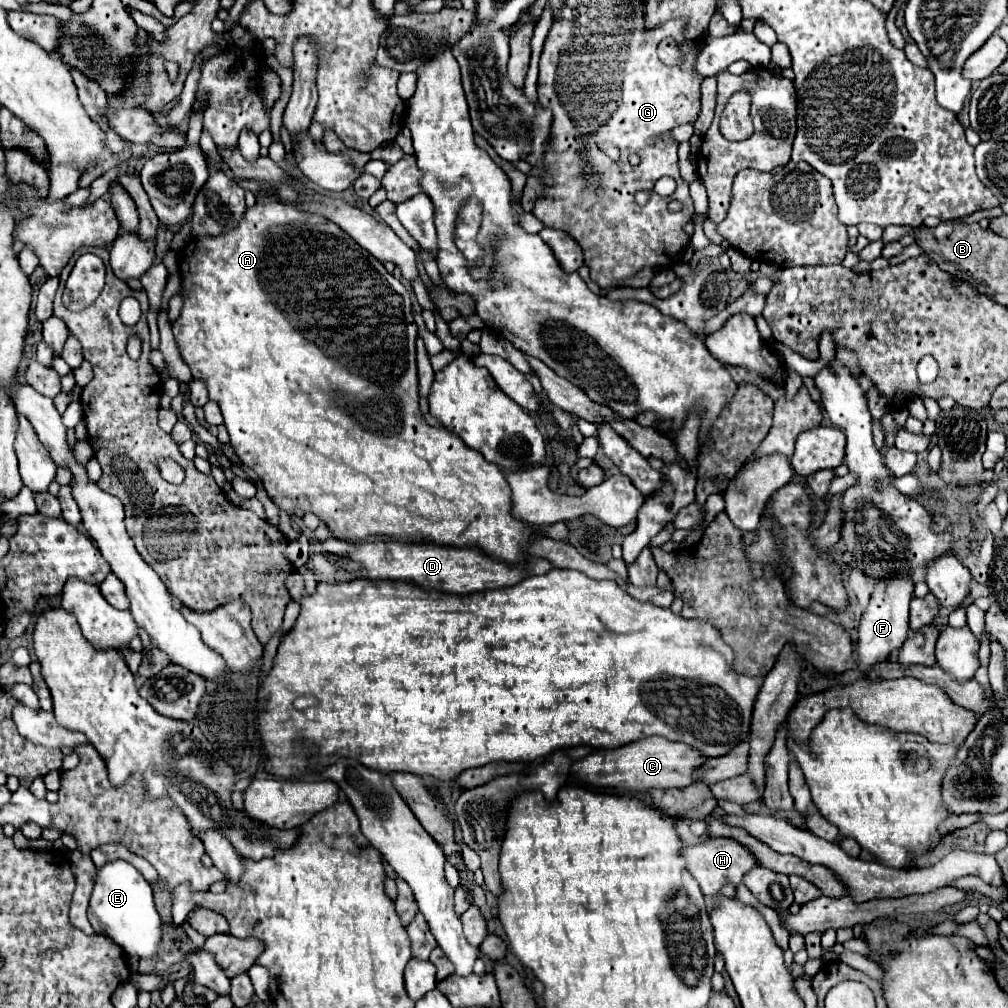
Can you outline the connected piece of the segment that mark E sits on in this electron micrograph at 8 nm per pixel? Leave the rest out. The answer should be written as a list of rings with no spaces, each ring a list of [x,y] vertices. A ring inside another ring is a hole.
[[[124,860],[108,862],[98,870],[88,908],[88,920],[98,934],[106,934],[128,956],[136,956],[138,960],[154,958],[162,946],[162,920],[154,906],[152,888],[146,878]]]

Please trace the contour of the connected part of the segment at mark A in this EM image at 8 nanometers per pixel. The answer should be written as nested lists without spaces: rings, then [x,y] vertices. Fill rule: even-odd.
[[[280,200],[260,202],[246,210],[244,220],[238,228],[216,236],[216,238],[192,238],[180,252],[180,274],[182,274],[182,296],[184,306],[180,318],[172,324],[174,338],[182,350],[184,362],[190,366],[194,378],[206,380],[210,400],[218,402],[224,424],[230,434],[230,444],[246,468],[252,468],[264,482],[264,488],[278,510],[294,514],[296,510],[316,514],[342,542],[358,544],[370,536],[386,536],[402,544],[434,542],[440,546],[456,548],[480,548],[494,560],[502,560],[510,566],[520,564],[526,556],[528,546],[540,538],[540,528],[520,522],[512,516],[512,490],[502,470],[484,460],[484,456],[448,432],[446,428],[434,428],[424,422],[418,408],[418,372],[416,372],[416,336],[418,328],[412,316],[412,302],[408,290],[386,272],[372,254],[364,252],[340,226],[308,214],[294,204]]]

